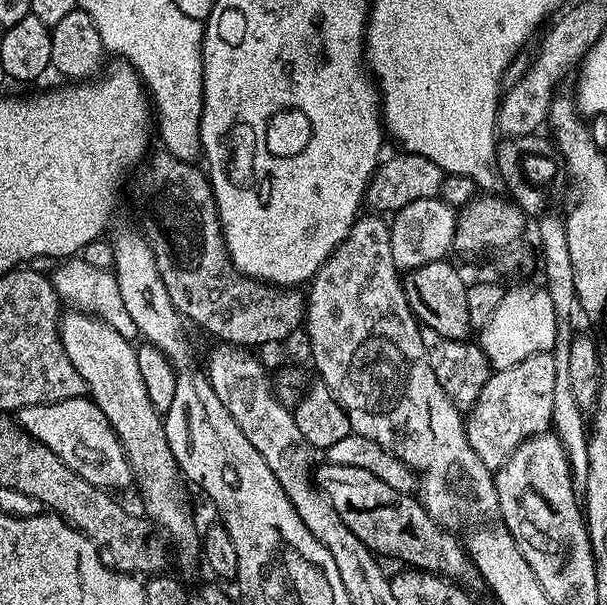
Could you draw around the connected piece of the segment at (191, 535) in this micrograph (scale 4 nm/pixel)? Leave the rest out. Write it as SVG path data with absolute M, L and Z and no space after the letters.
M68 312L61 317L60 339L64 344L66 356L70 356L70 364L78 368L78 376L82 376L82 380L88 386L88 394L92 401L98 404L98 408L102 408L106 420L110 420L122 444L124 455L127 456L132 469L135 485L137 487L140 485L140 494L144 497L143 513L166 535L174 551L175 561L177 558L184 566L194 565L202 554L200 549L202 534L198 526L196 530L192 510L184 499L185 483L182 481L180 466L174 460L174 452L170 452L161 411L156 410L154 404L150 404L150 396L146 396L146 386L142 384L142 372L138 372L137 347L129 339L118 336L118 332L114 332L114 328L110 328L110 324L106 324L101 318L79 312Z

